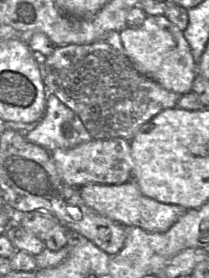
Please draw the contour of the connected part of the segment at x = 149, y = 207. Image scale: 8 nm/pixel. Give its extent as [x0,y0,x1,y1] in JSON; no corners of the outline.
[79,180,188,233]

